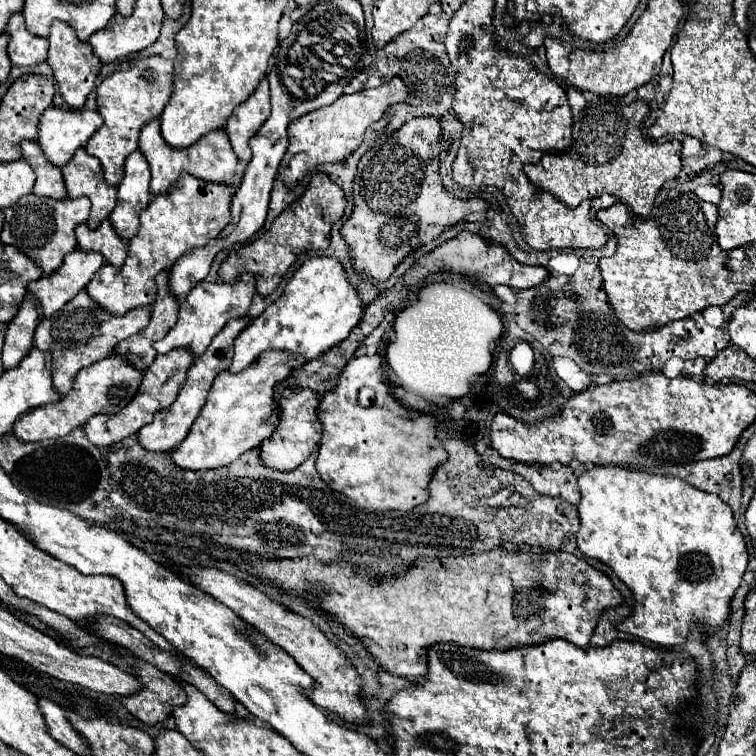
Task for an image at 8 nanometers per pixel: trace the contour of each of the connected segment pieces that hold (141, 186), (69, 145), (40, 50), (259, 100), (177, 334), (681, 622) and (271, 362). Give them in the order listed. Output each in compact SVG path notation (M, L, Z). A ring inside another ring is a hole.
M140 150L132 152L124 164L124 178L118 186L118 204L110 222L122 240L130 240L140 226L140 212L152 200L150 196L150 168Z
M48 108L40 118L38 144L46 158L62 168L78 148L86 146L90 136L102 126L102 116L96 110Z
M22 12L14 14L8 22L6 32L10 34L8 56L16 66L34 66L46 60L48 56L48 40L34 36L26 30L26 22Z
M264 78L258 88L252 92L252 96L238 104L232 112L232 116L228 118L228 136L234 148L234 154L244 160L250 162L250 146L248 140L258 132L258 128L268 120L270 116L270 92L268 92L268 80Z
M242 274L234 282L206 282L206 280L202 280L200 284L196 284L196 288L192 288L192 292L188 292L188 296L180 298L178 322L162 340L154 342L154 350L158 354L166 354L174 348L186 346L198 358L208 348L212 338L224 328L224 324L228 320L242 318L248 314L248 306L252 302L254 294L256 294L256 280L252 274Z
M596 466L586 470L578 478L578 488L582 494L578 502L578 548L584 556L610 566L620 580L628 580L628 588L636 598L634 616L618 624L618 630L650 640L658 646L680 646L686 642L694 622L704 624L706 632L714 632L726 622L732 596L748 566L744 536L736 528L736 520L728 504L724 504L716 494L688 486L676 476L626 470L620 466Z
M266 352L260 360L244 372L222 370L208 394L206 406L192 424L184 442L174 450L174 464L188 470L210 470L232 464L240 454L256 448L278 426L278 408L274 400L274 386L286 380L292 370L300 368L304 360L288 356L286 352Z

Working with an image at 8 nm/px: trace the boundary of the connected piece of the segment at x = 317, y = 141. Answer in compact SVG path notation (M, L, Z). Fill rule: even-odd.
M394 76L384 86L366 88L366 94L344 94L334 104L308 112L306 116L300 116L300 120L292 120L292 124L288 126L288 148L280 164L282 182L286 182L286 186L296 186L310 168L314 170L322 162L340 162L348 158L362 144L366 128L376 122L388 106L404 102L406 96L408 88L400 80L400 76Z

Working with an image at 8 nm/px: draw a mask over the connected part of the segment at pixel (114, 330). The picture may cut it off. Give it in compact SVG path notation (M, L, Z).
M80 290L68 304L64 304L64 308L60 308L60 312L56 312L56 316L44 318L36 328L34 346L40 350L50 350L52 354L52 380L56 392L62 396L68 394L72 390L72 382L76 374L82 368L108 358L120 340L138 334L148 324L150 314L152 308L148 306L126 312L124 316L108 316L108 312L104 312L88 296L86 290Z

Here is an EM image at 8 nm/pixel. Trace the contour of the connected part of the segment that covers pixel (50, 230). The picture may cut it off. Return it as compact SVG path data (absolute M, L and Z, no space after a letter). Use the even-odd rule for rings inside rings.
M22 196L14 206L4 210L4 230L2 230L2 242L12 244L20 248L30 260L36 262L36 266L44 274L52 274L64 260L64 256L78 248L74 228L88 220L90 216L90 204L88 198L80 196L76 200L62 198L52 200L44 196Z

